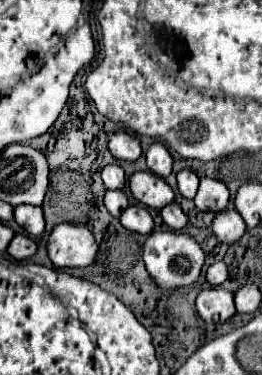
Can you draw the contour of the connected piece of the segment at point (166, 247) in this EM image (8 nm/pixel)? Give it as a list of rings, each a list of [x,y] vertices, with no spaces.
[[[152,232],[144,244],[144,264],[158,288],[174,290],[174,288],[190,286],[198,280],[204,264],[204,252],[184,232]]]

